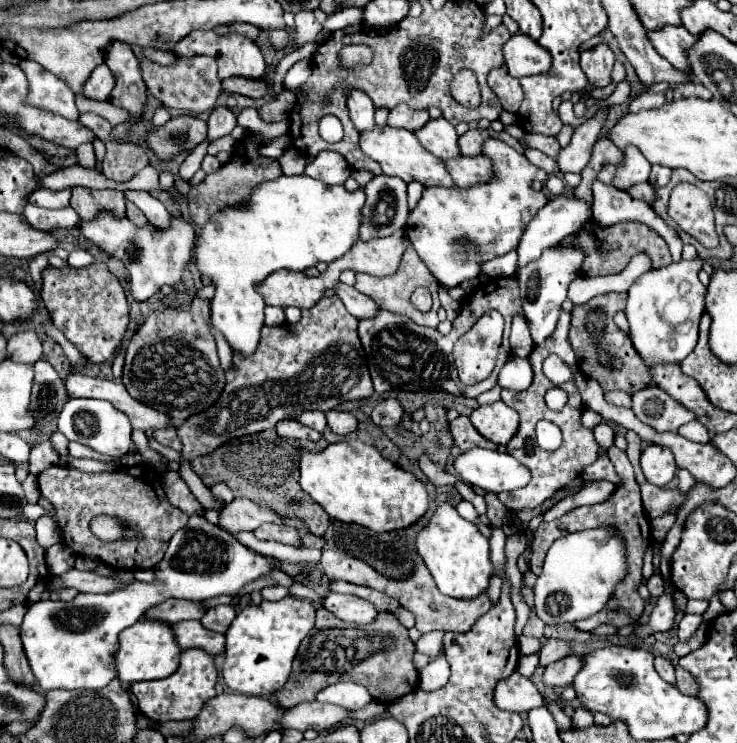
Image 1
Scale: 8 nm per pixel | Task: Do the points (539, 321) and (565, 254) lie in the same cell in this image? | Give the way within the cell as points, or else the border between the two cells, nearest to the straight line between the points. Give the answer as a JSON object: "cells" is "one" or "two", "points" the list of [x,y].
{"cells":"one","points":[[538,317]]}

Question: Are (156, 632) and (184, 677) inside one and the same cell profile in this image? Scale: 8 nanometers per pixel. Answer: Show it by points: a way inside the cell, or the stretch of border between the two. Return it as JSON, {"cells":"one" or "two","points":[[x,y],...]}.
{"cells":"two","points":[[131,684],[147,683],[151,680],[169,677],[178,670],[183,650]]}

